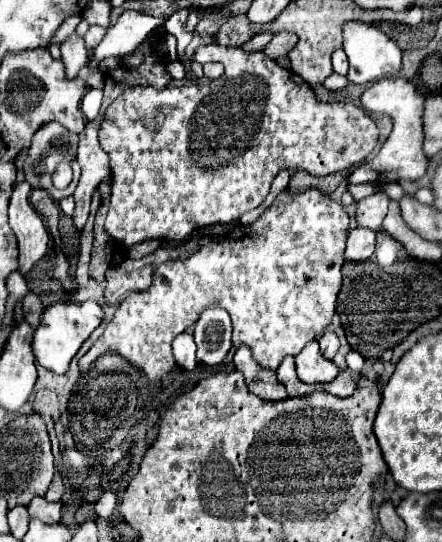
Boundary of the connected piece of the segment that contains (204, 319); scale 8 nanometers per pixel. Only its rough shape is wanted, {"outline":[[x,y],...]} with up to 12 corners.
{"outline":[[209,307],[195,325],[197,361],[219,365],[231,349],[231,319]]}

